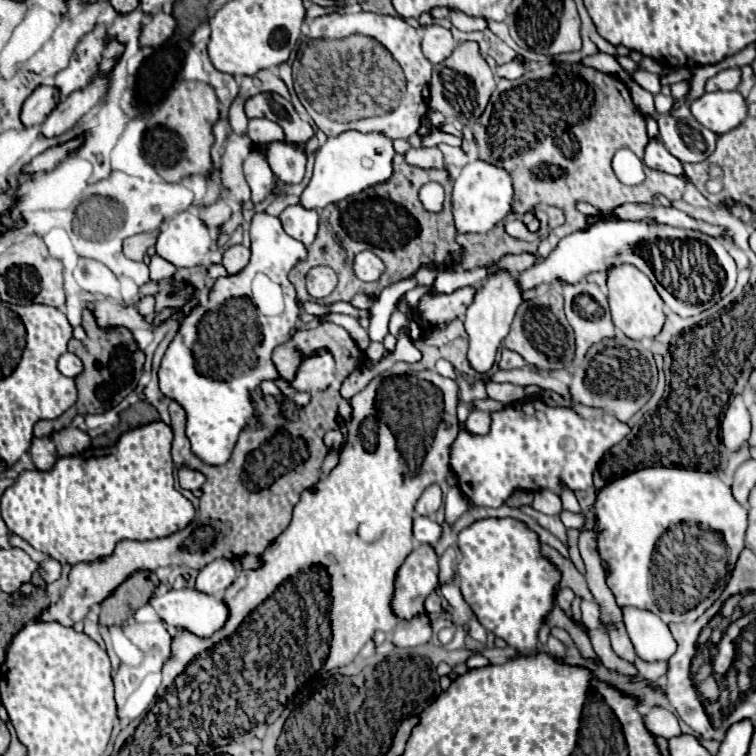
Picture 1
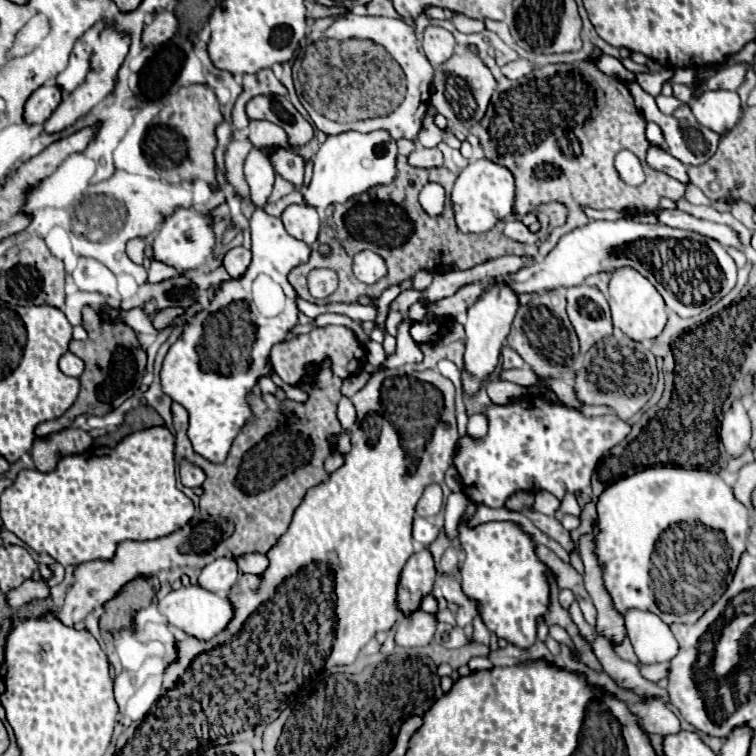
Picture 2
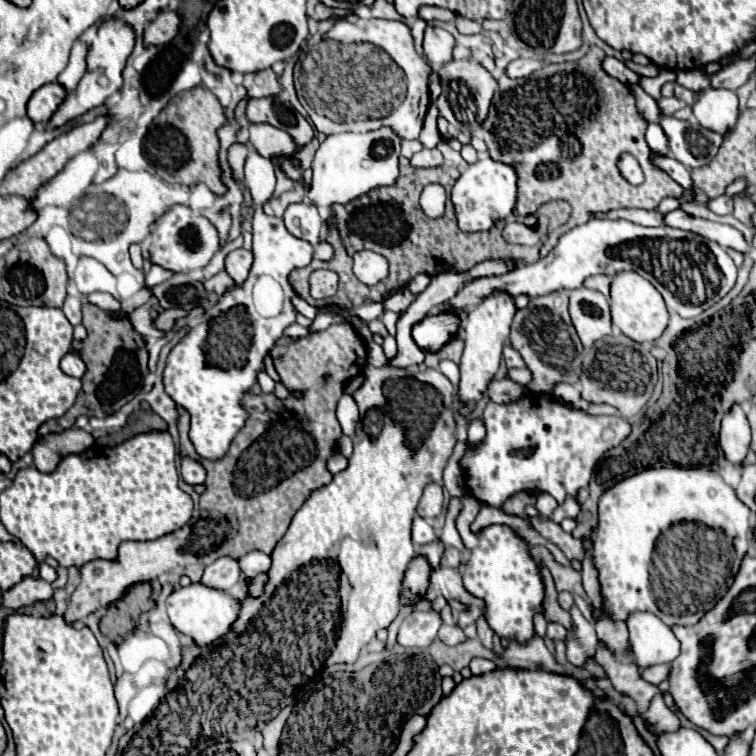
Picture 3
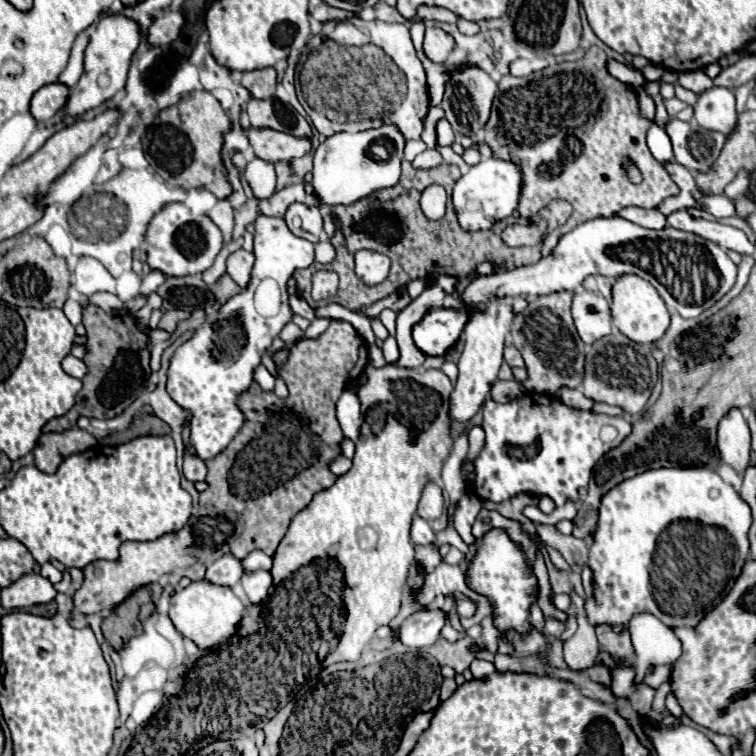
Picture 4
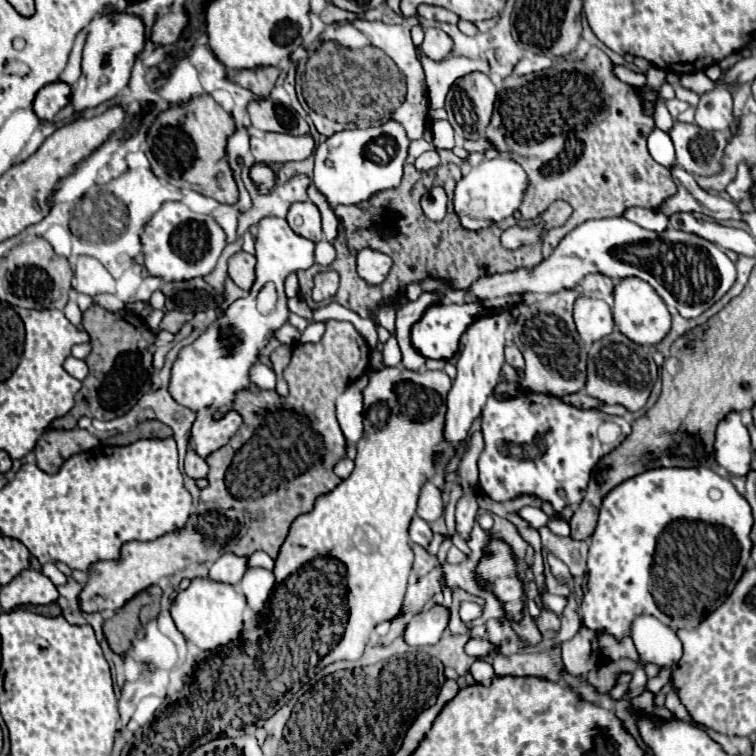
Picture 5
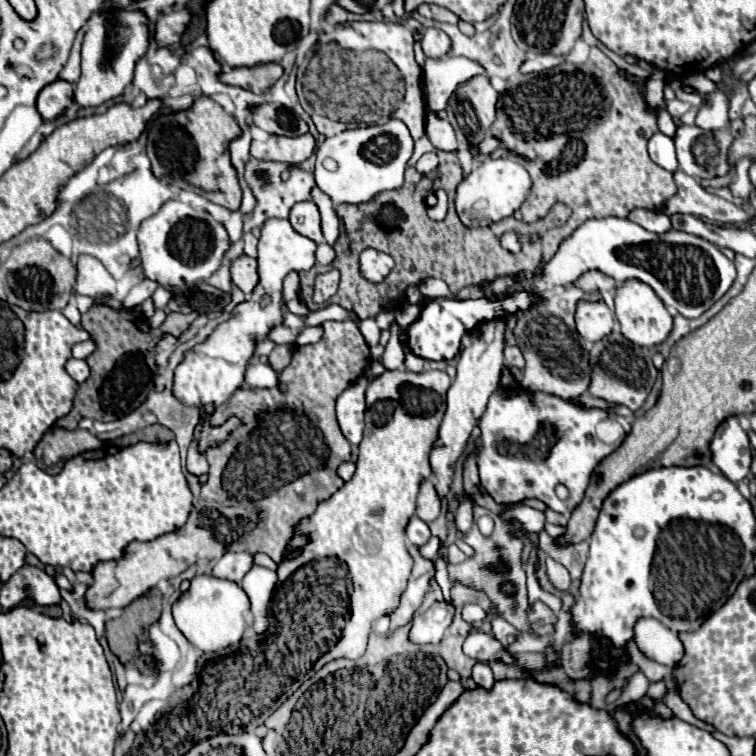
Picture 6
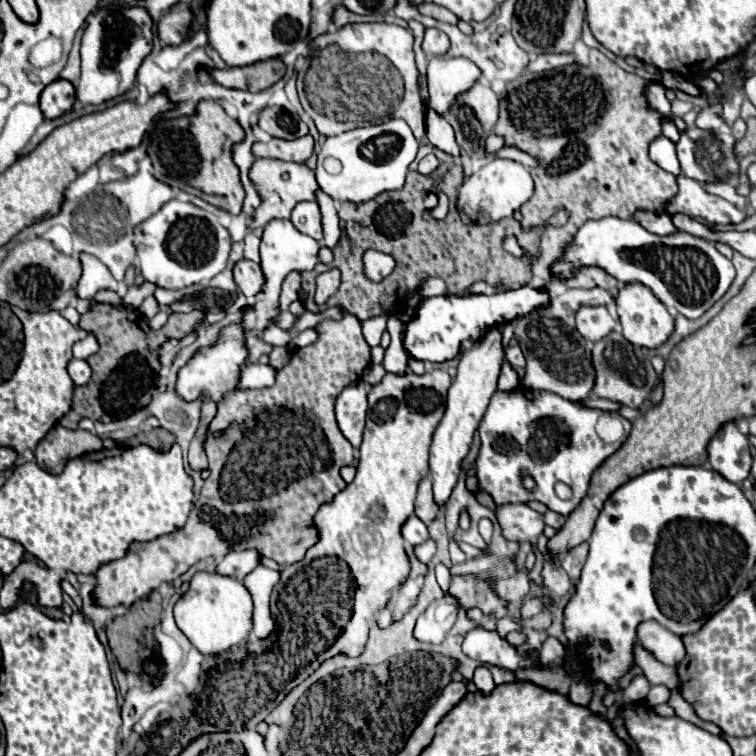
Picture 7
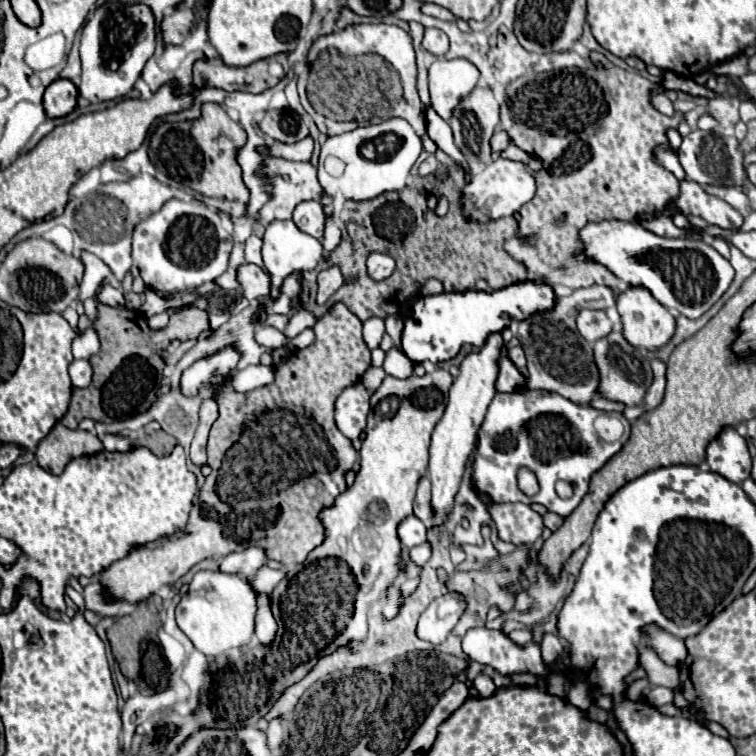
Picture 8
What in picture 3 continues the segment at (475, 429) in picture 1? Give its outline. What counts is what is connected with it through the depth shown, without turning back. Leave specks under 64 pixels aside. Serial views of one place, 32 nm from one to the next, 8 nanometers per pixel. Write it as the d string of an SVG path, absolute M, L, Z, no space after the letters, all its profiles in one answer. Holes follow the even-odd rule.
M470 420L470 426L468 426L468 442L472 444L472 448L478 448L482 444L484 436L486 436L484 422L482 420Z

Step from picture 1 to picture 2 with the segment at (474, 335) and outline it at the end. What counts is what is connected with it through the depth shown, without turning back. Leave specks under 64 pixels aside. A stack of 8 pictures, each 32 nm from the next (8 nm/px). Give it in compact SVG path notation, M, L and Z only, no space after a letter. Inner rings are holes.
M494 284L490 286L478 302L468 308L468 318L464 322L466 330L466 352L464 352L464 370L462 370L462 392L468 396L476 396L478 390L488 382L490 374L494 374L500 350L508 338L512 318L518 310L518 296L508 288L508 284Z

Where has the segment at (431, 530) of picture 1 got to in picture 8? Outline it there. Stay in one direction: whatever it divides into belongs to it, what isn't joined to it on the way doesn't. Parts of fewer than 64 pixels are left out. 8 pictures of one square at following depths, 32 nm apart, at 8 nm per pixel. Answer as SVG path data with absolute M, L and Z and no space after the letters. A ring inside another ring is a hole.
M408 516L398 524L398 536L406 548L424 544L426 542L426 526L416 516Z

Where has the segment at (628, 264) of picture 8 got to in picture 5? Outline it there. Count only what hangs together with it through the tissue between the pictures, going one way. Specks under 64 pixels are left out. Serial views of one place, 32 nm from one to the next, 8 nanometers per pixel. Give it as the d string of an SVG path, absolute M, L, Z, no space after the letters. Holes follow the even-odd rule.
M600 218L586 220L562 238L558 248L550 258L542 260L532 270L514 270L506 274L484 276L470 286L470 290L484 304L494 302L494 298L516 296L516 294L540 294L556 292L560 288L578 288L578 282L590 274L600 272L620 282L628 276L636 276L648 282L668 308L678 310L684 318L698 318L714 302L718 302L736 280L734 262L724 256L724 252L696 236L682 230L668 228L664 232L650 232L626 218Z

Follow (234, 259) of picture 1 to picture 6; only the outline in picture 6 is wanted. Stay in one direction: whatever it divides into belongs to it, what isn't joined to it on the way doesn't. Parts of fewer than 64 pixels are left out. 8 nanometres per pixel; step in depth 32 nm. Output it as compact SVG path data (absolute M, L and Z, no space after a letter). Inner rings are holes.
M240 256L238 260L232 262L232 282L246 294L250 296L256 288L256 284L260 282L260 276L258 276L258 264L254 258L248 258L248 256Z

